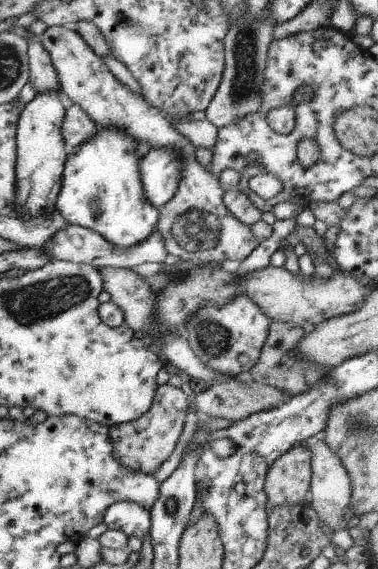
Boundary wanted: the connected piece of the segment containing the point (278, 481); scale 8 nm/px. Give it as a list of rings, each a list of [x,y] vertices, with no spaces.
[[[296,444],[273,461],[263,483],[268,508],[295,505],[308,499],[309,457],[307,447]]]

